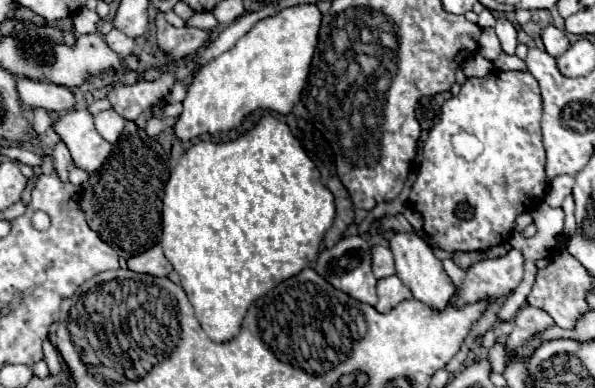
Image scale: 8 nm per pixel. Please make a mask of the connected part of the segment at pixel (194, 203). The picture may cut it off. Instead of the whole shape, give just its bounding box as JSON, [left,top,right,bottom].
[162,115,334,341]

